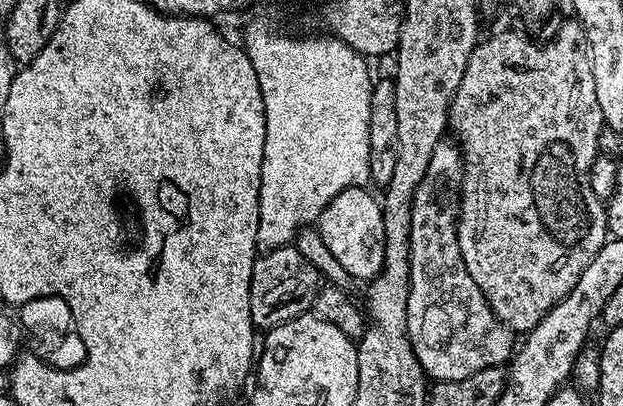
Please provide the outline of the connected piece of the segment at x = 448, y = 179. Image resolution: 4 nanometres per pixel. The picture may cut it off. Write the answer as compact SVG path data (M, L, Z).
M443 139L428 163L428 171L416 189L410 224L410 294L406 331L414 347L422 372L435 382L459 381L489 365L502 365L512 357L509 341L512 333L490 309L482 288L468 275L458 242L458 206L462 188L462 158L457 144Z

